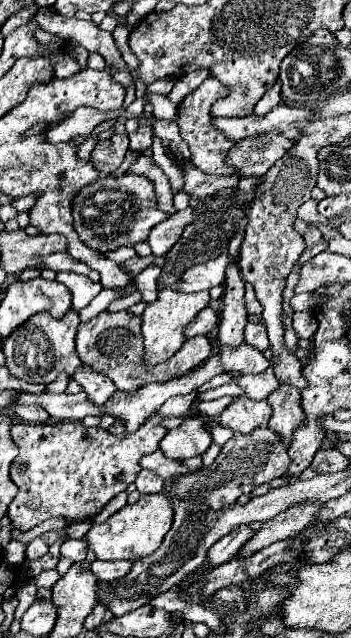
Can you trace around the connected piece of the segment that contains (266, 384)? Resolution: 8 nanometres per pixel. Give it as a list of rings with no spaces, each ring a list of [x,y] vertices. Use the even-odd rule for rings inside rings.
[[[271,359],[271,365],[263,372],[263,376],[241,376],[237,380],[237,384],[245,390],[245,394],[253,400],[261,400],[261,398],[267,398],[273,388],[277,388],[277,380],[275,380],[275,374],[273,372],[273,362]]]

